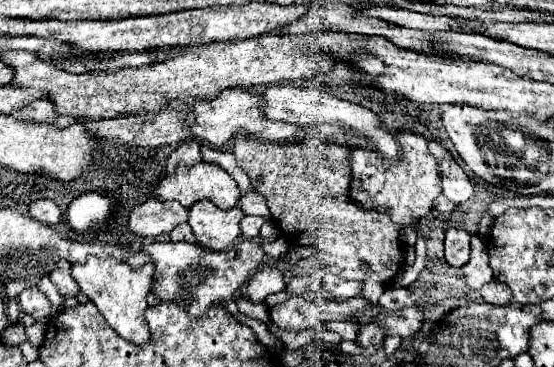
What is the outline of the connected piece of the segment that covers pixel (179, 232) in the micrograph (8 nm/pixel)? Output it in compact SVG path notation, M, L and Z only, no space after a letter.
M180 224L180 226L176 226L172 232L170 232L170 238L172 238L172 242L194 242L194 234L192 234L192 230L190 230L190 226L188 224Z

